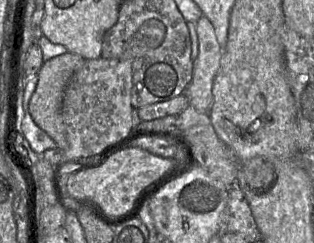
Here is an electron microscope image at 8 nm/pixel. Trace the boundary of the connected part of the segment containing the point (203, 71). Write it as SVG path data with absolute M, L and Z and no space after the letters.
M206 16L196 22L199 53L193 63L193 76L185 94L198 112L209 114L213 105L213 82L220 68L222 49L214 27Z

